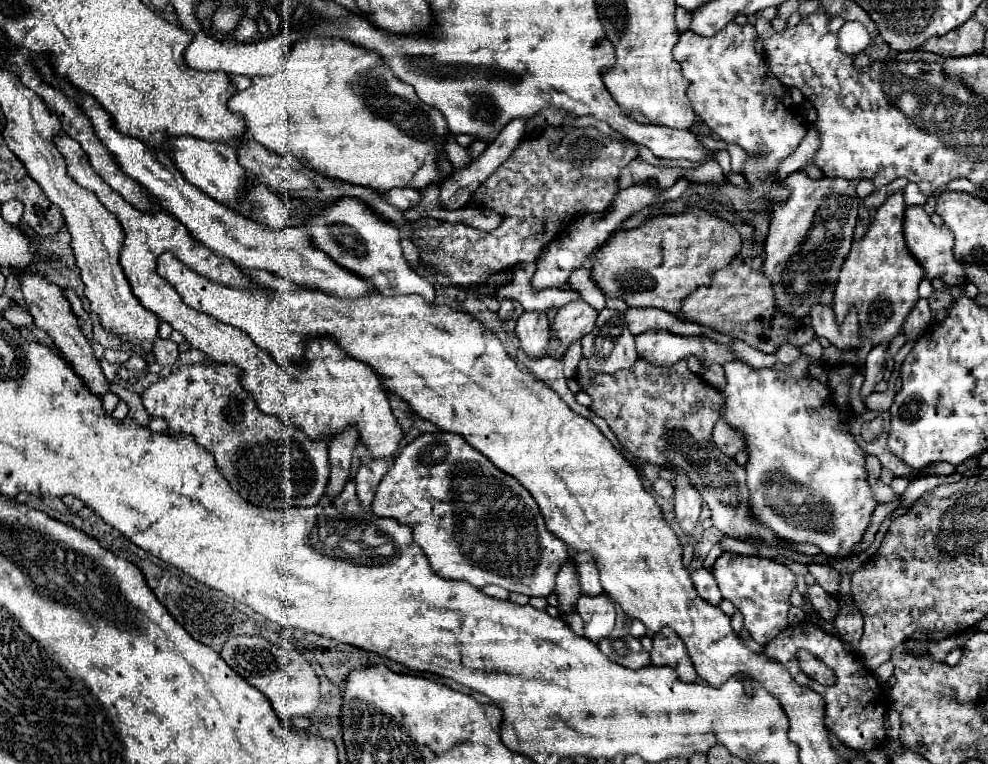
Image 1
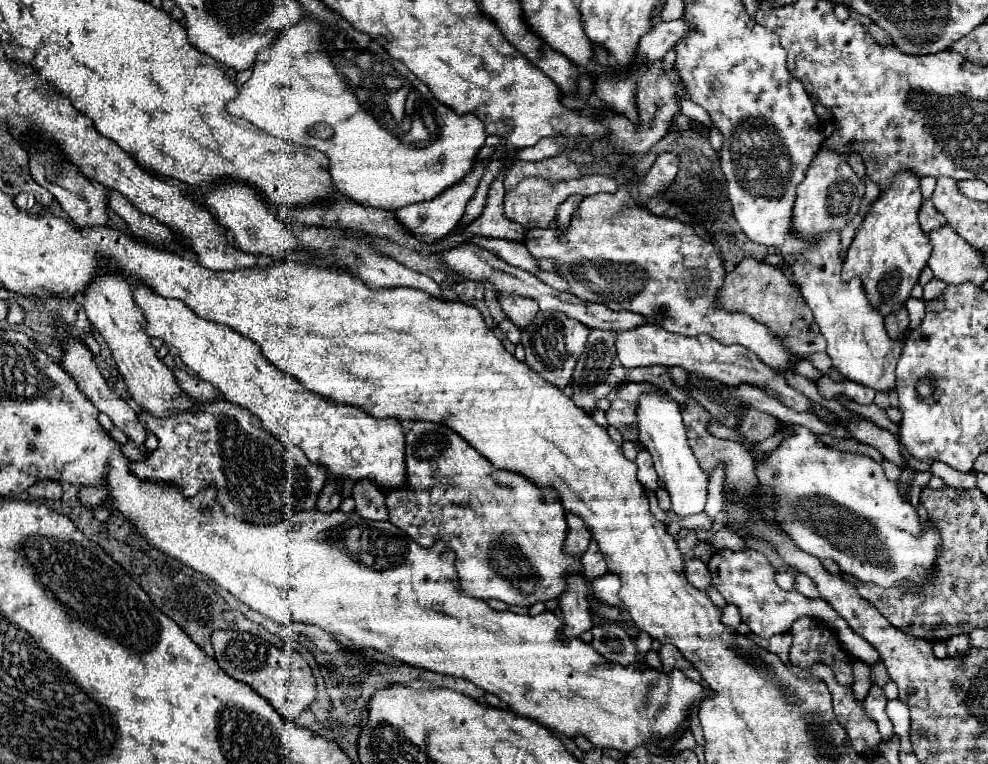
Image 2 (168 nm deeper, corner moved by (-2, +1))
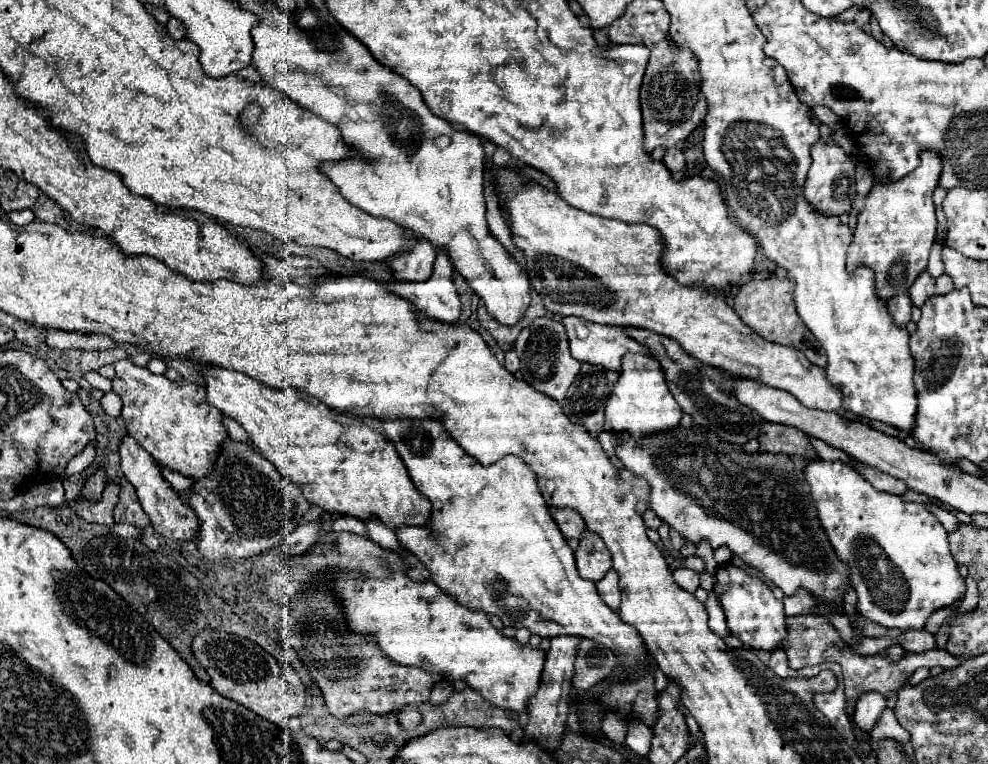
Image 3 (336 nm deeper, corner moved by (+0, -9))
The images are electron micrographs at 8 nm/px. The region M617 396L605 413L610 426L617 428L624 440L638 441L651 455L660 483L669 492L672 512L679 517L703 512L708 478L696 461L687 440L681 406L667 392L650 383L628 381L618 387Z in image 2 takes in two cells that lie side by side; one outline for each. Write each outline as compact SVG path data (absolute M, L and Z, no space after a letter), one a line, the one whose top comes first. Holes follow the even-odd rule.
M628 381L625 385L619 386L617 392L615 400L605 413L608 424L617 428L624 440L636 442L638 441L636 407L639 397L643 393L667 394L667 392L650 383L636 381Z
M643 393L636 407L638 442L651 455L660 483L669 492L672 512L679 517L703 512L706 504L708 478L696 461L687 440L681 406L667 394Z

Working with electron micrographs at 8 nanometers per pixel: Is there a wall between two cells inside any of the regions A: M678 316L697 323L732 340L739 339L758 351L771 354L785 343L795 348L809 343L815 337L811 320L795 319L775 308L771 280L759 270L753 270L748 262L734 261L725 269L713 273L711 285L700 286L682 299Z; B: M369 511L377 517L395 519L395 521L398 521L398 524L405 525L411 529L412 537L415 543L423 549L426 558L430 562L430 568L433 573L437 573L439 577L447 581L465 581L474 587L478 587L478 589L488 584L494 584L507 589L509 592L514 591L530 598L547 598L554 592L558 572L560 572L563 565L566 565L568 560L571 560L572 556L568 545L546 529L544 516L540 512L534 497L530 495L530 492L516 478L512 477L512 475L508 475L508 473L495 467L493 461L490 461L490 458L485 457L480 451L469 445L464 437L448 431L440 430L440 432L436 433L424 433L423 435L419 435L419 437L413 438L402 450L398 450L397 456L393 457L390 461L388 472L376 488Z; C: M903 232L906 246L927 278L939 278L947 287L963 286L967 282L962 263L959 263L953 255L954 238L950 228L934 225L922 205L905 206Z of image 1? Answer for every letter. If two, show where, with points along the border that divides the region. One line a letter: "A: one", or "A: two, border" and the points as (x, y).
A: one
B: one
C: one

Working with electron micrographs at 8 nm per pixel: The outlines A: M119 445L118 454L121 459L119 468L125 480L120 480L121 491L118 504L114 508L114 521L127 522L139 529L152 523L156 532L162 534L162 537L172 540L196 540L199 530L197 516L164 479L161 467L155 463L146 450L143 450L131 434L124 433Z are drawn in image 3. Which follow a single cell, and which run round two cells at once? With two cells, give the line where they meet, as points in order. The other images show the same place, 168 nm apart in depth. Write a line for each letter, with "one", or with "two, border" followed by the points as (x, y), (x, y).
A: two, border (125, 480), (133, 487), (139, 504), (151, 522)

